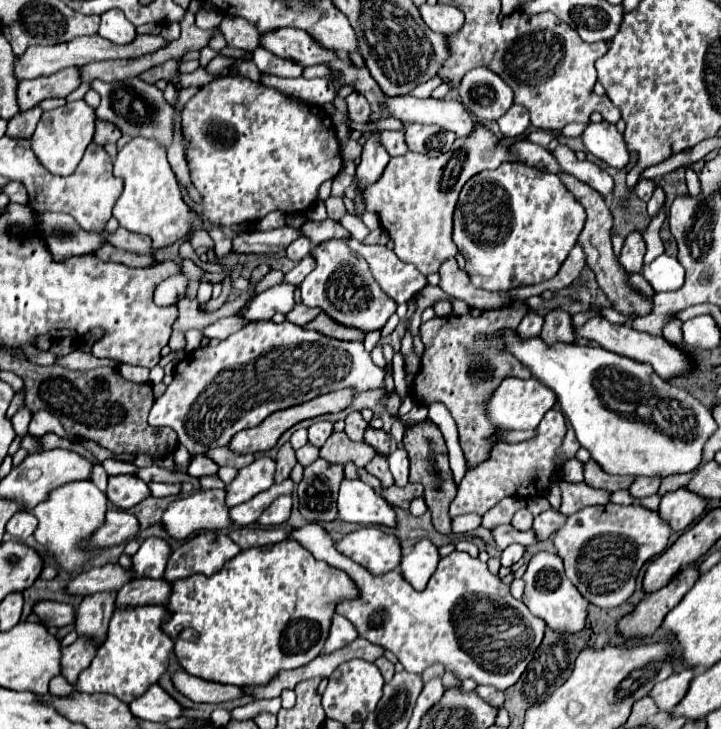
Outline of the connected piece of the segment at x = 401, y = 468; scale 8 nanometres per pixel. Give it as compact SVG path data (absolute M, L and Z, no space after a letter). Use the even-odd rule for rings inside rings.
M399 446L395 452L389 454L389 468L391 468L395 484L405 486L407 478L409 478L409 458L407 458L403 446Z

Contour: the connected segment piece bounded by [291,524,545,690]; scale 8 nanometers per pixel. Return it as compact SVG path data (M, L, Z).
M307 524L299 530L293 530L291 538L305 546L317 560L343 570L355 582L359 596L353 600L339 600L335 612L345 616L355 626L361 638L369 640L371 644L383 646L385 650L391 650L403 664L403 668L413 674L421 674L427 666L441 662L447 670L455 672L459 680L473 678L477 684L489 684L497 690L507 690L521 678L543 640L545 622L541 622L541 618L535 618L523 602L515 600L509 592L509 586L501 582L499 576L491 574L487 570L487 564L479 562L479 558L471 558L465 552L451 552L449 556L441 558L427 588L423 592L415 592L405 582L405 578L401 578L399 570L373 576L367 570L361 570L361 566L357 566L353 560L337 554L331 536L317 524Z

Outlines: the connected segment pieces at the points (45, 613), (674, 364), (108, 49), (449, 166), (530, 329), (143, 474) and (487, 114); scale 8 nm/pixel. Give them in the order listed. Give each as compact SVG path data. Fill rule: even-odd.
M39 602L35 606L35 614L41 618L43 624L63 628L75 622L75 608L71 604L59 604L59 602Z
M593 316L589 318L583 326L575 326L575 334L579 338L585 338L585 340L591 340L591 342L597 342L601 348L609 350L609 352L615 352L619 356L627 356L631 360L637 360L637 362L647 362L653 366L653 370L663 378L663 380L669 380L671 376L681 376L685 374L685 370L689 370L691 362L689 362L689 356L679 350L677 346L669 344L665 338L659 338L659 336L651 336L651 334L645 334L645 332L637 332L631 328L631 324L611 324L607 322L605 318L599 318L599 316Z
M97 34L81 36L57 46L31 46L21 58L15 60L15 76L19 80L25 80L25 78L49 76L69 66L85 66L89 62L99 62L99 60L131 60L131 58L153 54L165 46L167 46L167 40L163 36L153 36L153 34L139 34L129 46L117 46L117 44L105 42L105 38L97 38Z
M483 126L477 130L477 134L473 134L473 138L457 138L451 150L437 158L425 158L413 152L391 158L375 184L361 190L357 178L353 178L351 186L345 190L345 196L355 200L361 194L365 210L379 216L381 228L385 228L393 240L393 252L399 256L399 260L413 264L421 274L427 276L437 272L437 266L441 266L445 258L457 256L457 246L453 246L451 240L451 218L461 188L475 174L499 168L503 162L517 162L517 156L511 154L511 148L501 144L501 140Z
M529 312L529 314L521 320L521 324L519 324L519 328L517 328L517 334L519 334L521 338L535 338L535 336L541 334L541 328L543 328L543 318L537 316L537 314L533 314L533 312Z
M147 466L137 468L135 474L145 482L190 482L194 487L199 487L199 479L187 476L187 474L175 474L169 470L163 470L159 466Z
M473 68L463 76L459 96L463 106L479 122L499 120L513 104L513 92L509 86L485 68Z

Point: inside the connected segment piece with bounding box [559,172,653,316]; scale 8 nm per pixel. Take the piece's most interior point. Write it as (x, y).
(595, 239)

